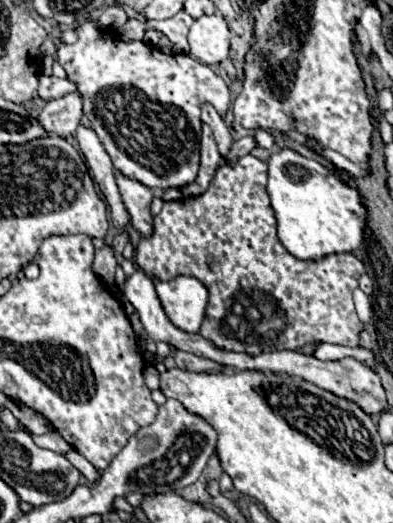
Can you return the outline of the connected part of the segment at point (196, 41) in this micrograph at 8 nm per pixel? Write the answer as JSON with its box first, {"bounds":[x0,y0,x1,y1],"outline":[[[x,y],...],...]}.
{"bounds":[189,16,229,64],"outline":[[[201,16],[189,30],[189,46],[195,60],[219,64],[229,56],[229,28],[223,16]]]}

